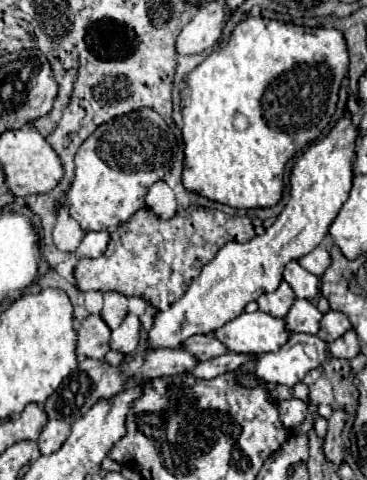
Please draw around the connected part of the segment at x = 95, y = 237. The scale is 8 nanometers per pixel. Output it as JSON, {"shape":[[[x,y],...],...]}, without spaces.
{"shape":[[[108,231],[86,233],[86,237],[82,239],[76,255],[78,257],[98,257],[98,255],[102,255],[102,251],[106,251],[108,241],[110,241],[110,233]]]}

